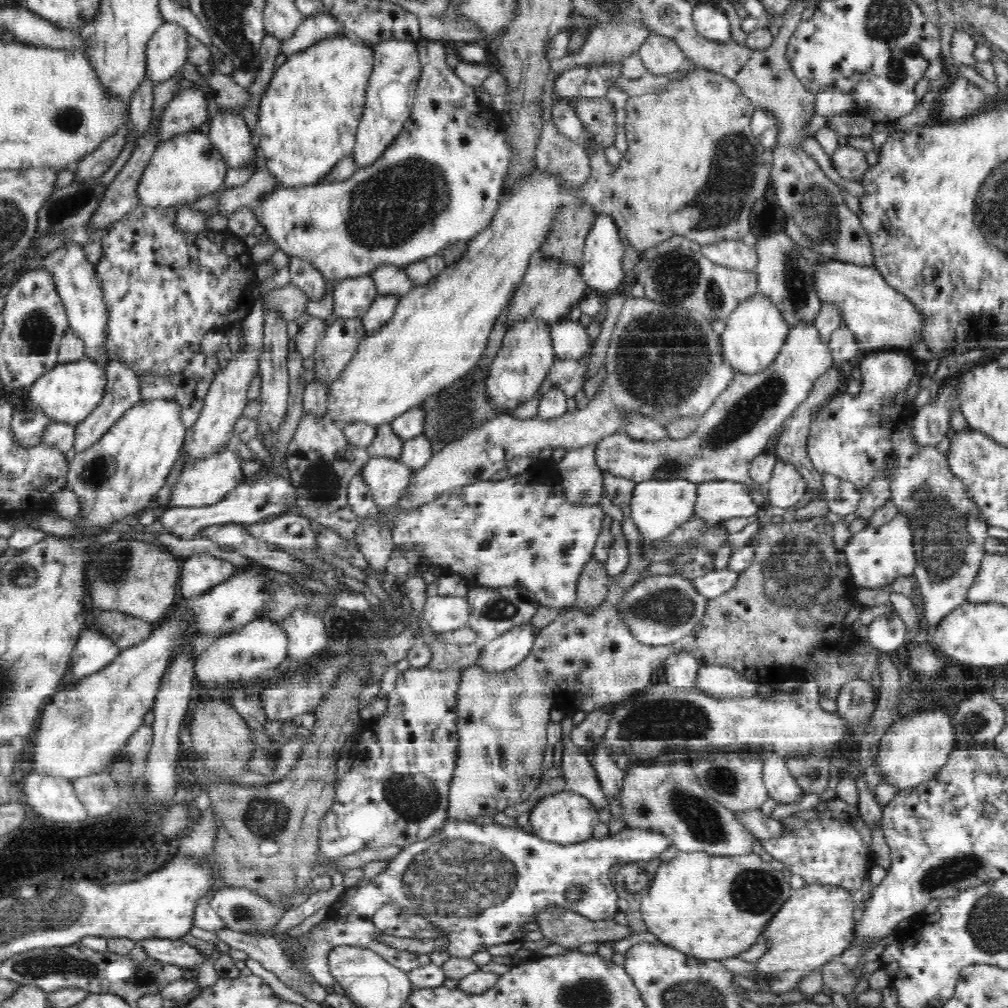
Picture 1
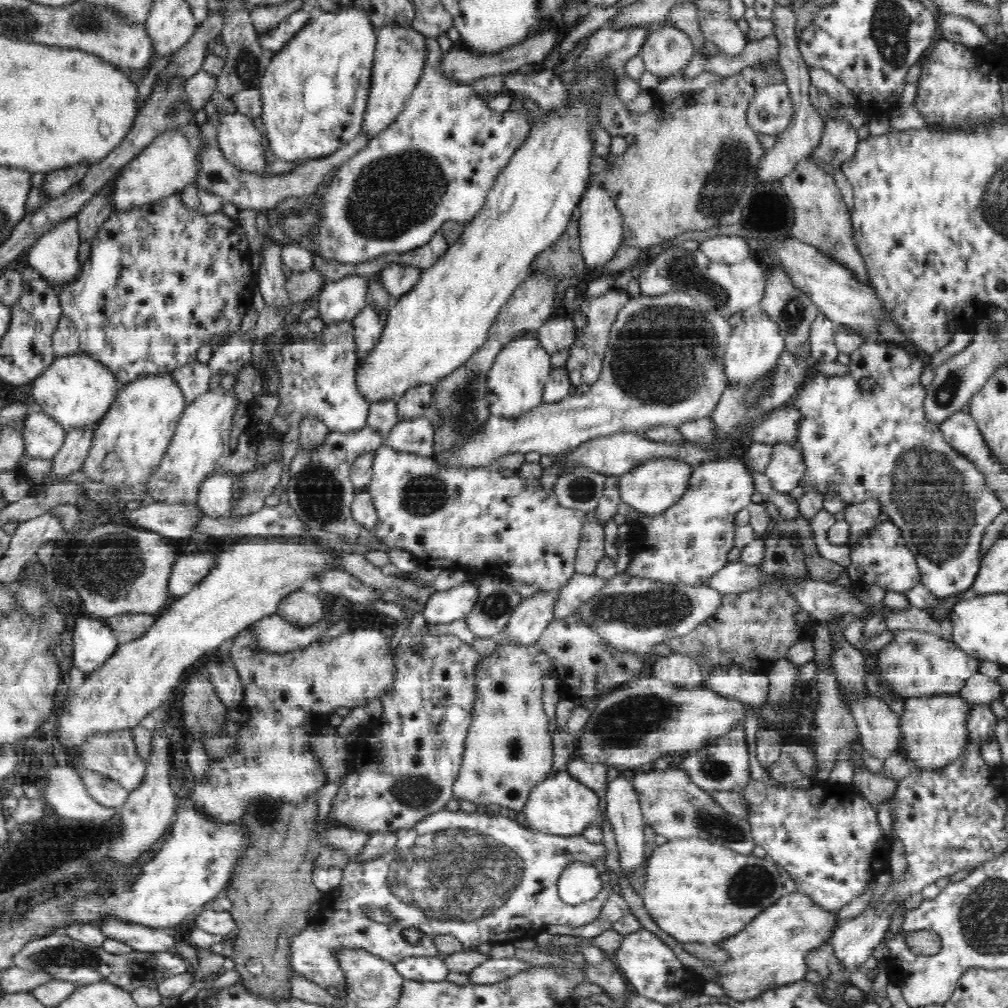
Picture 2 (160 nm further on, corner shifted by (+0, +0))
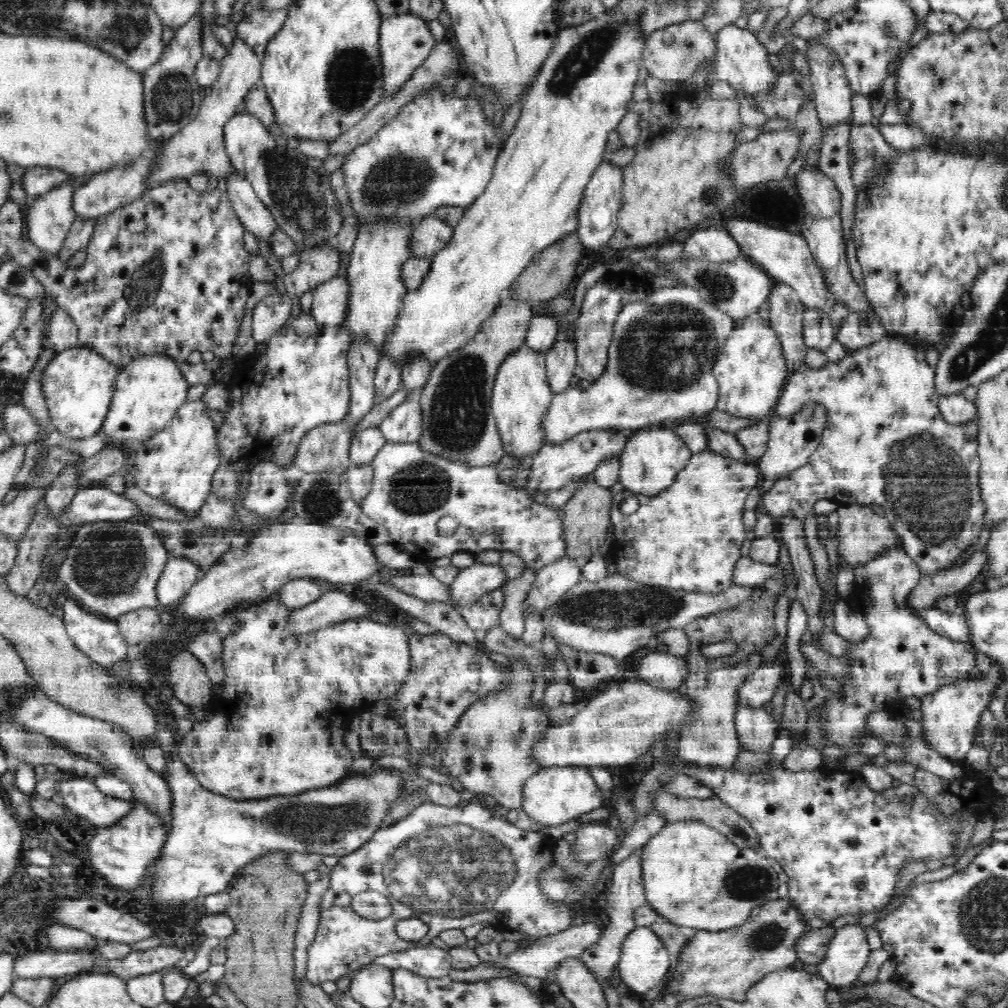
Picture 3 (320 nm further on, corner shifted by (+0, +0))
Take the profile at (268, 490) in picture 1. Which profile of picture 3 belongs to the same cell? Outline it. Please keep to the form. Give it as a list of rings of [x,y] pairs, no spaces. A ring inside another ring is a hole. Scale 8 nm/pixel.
[[[104,486],[80,490],[65,509],[60,518],[61,527],[132,521],[146,517],[142,515],[142,510],[138,508],[137,504],[132,503],[123,495],[110,492]]]

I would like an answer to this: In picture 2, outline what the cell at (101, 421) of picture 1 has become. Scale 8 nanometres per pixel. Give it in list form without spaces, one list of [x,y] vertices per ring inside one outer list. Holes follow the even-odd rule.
[[[96,426],[67,431],[61,450],[52,458],[51,479],[65,478],[84,467],[85,458],[92,448]]]

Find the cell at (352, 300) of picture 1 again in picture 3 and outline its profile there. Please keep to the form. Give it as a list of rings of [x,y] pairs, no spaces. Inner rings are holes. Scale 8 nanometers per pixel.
[[[336,278],[319,284],[313,291],[311,316],[318,326],[342,325],[347,311],[349,282],[347,278]]]

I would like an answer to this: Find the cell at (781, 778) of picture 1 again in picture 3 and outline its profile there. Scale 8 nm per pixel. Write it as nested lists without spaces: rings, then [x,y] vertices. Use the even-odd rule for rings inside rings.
[[[739,705],[736,710],[736,732],[744,749],[768,752],[776,740],[778,728],[769,708]]]

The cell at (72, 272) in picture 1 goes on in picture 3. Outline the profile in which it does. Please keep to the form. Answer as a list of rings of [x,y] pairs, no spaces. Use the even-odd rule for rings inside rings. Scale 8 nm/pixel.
[[[70,180],[64,182],[62,186],[58,186],[44,194],[42,198],[36,198],[32,204],[23,208],[25,211],[24,221],[29,242],[36,246],[38,251],[44,255],[53,256],[54,259],[60,259],[63,251],[65,250],[66,238],[70,234],[71,224],[75,222],[75,209],[73,208],[73,192],[74,187]]]

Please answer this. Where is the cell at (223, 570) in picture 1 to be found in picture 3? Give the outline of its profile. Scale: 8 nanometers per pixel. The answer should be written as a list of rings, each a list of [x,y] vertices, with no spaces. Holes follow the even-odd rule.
[[[169,557],[163,574],[159,576],[158,596],[160,609],[173,606],[196,585],[200,572],[198,563],[187,557]]]

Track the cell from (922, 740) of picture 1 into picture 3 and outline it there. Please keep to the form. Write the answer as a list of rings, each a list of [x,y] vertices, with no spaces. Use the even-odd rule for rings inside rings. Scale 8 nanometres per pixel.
[[[993,664],[980,678],[964,679],[962,682],[940,687],[938,691],[923,696],[920,701],[924,742],[952,761],[963,761],[967,752],[976,744],[976,728],[982,712],[988,710],[990,706],[990,700],[994,696],[994,686],[998,686],[1002,681],[1002,666]]]

